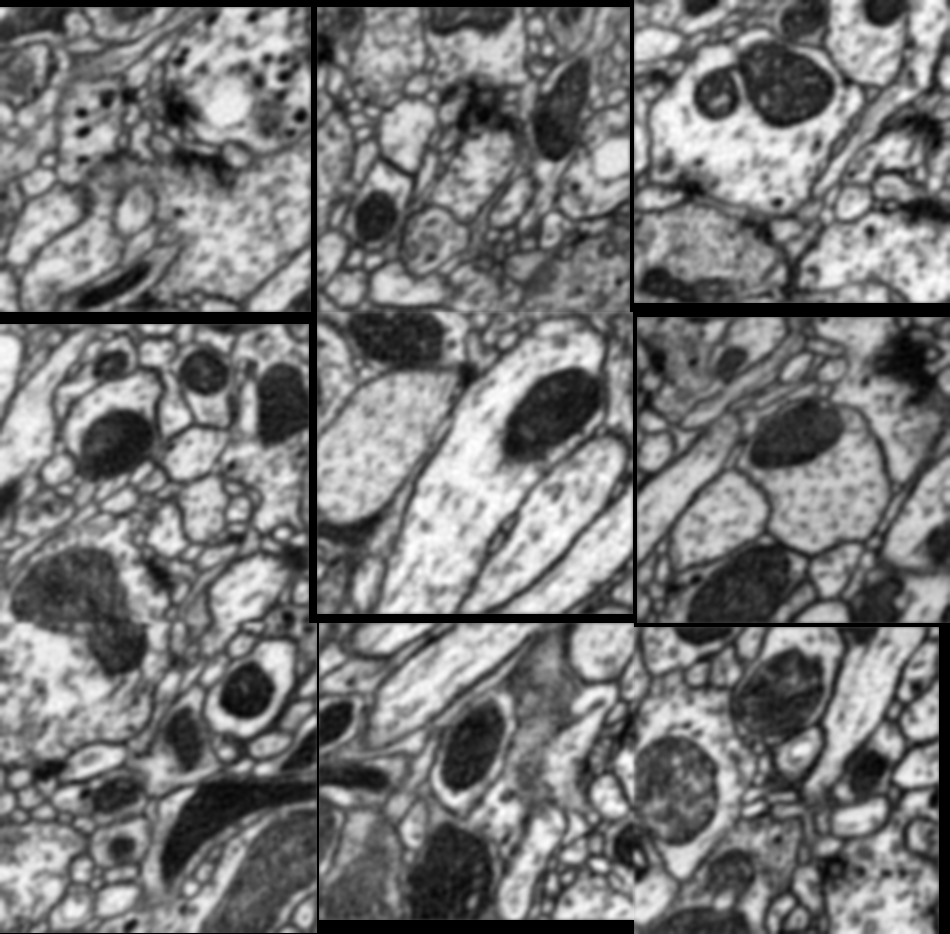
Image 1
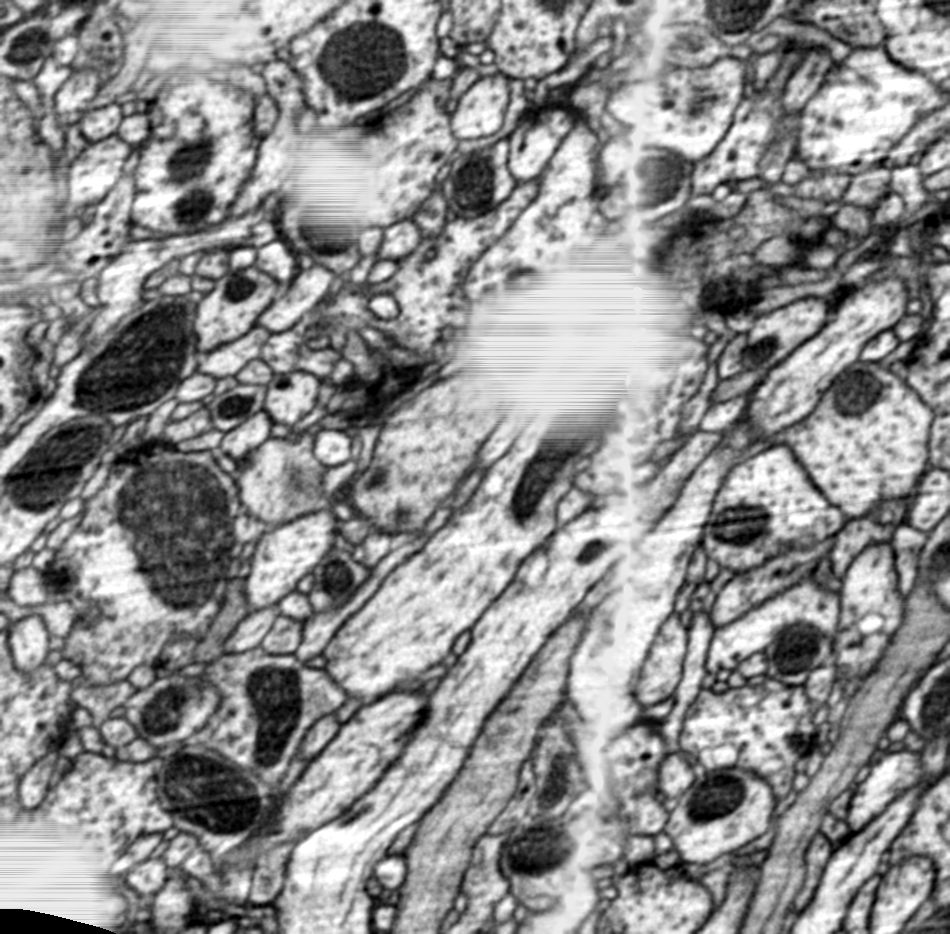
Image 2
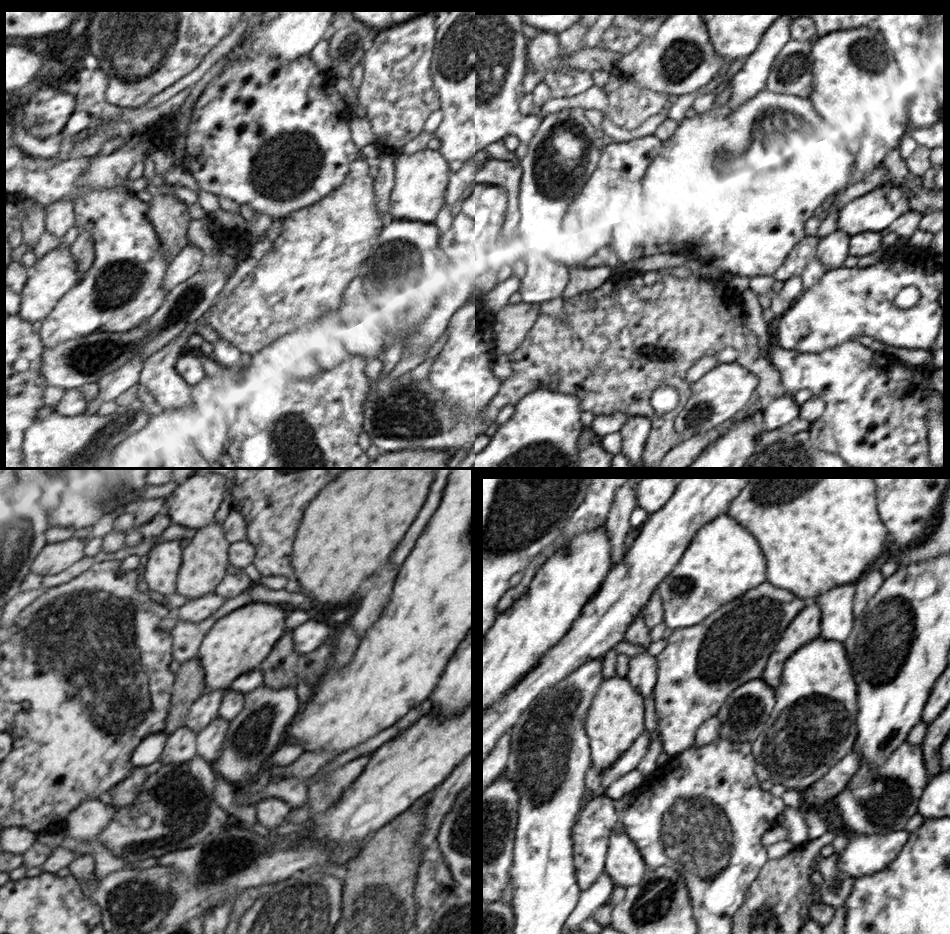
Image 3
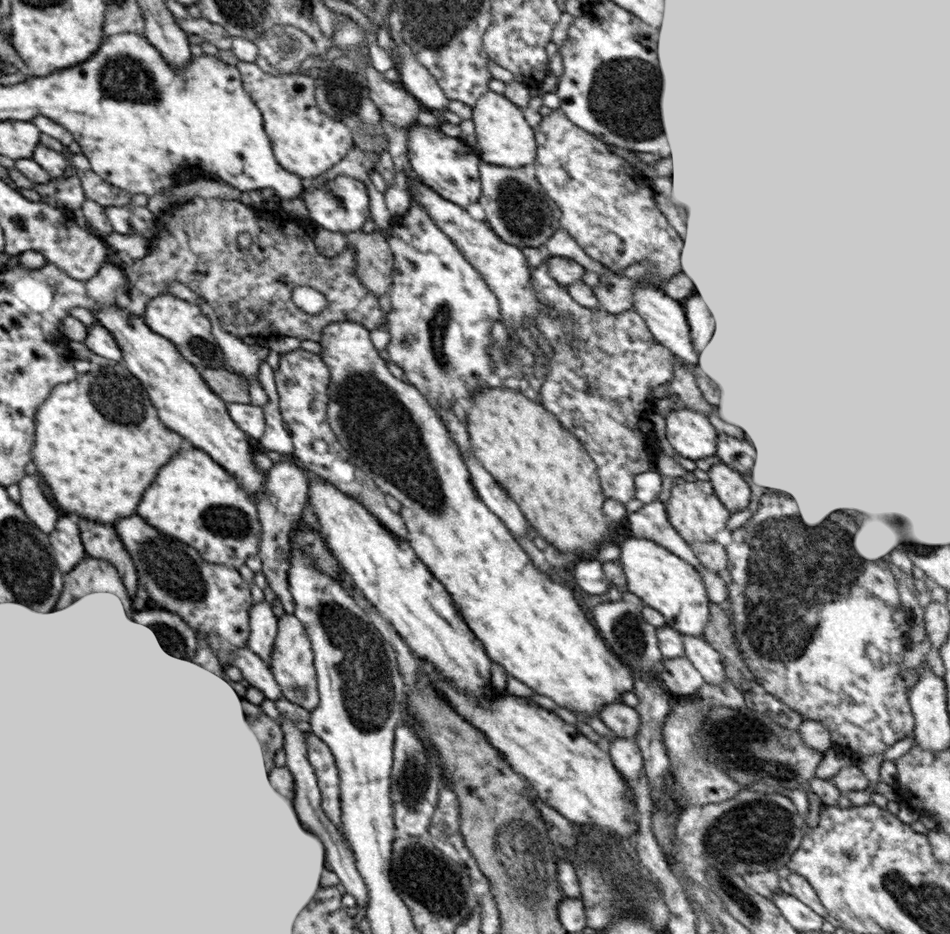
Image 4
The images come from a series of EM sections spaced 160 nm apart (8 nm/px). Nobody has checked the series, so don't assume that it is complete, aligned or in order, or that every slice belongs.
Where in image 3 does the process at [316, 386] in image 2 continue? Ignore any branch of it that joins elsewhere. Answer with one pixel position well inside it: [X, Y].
[192, 504]

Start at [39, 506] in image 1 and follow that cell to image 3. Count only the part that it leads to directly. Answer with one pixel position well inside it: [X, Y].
[53, 558]

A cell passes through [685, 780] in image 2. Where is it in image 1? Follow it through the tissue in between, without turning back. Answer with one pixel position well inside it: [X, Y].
[605, 795]

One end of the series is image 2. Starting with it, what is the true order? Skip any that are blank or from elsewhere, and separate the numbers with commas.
2, 4, 3, 1

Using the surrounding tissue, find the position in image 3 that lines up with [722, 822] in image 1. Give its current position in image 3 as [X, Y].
[747, 869]

